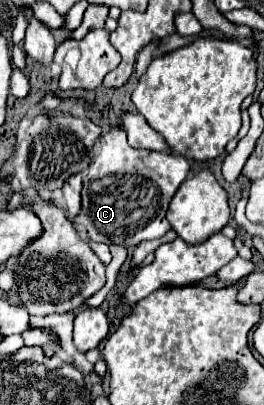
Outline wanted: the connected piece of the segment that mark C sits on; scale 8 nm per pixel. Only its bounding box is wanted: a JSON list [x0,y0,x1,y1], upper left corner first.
[75,127,189,247]

